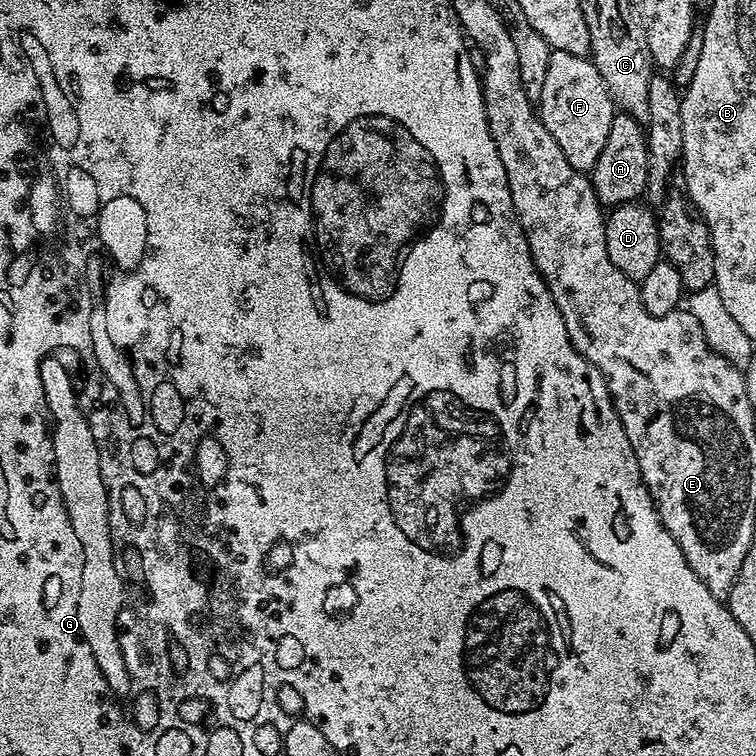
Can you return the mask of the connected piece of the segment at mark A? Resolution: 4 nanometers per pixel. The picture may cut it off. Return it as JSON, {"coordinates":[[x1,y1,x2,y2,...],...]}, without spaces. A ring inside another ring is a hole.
{"coordinates":[[615,113,612,118,610,135,598,162,590,173,595,194,603,207,613,208,620,204,637,201,646,191,648,185,648,142,645,127,641,121,628,113]]}

